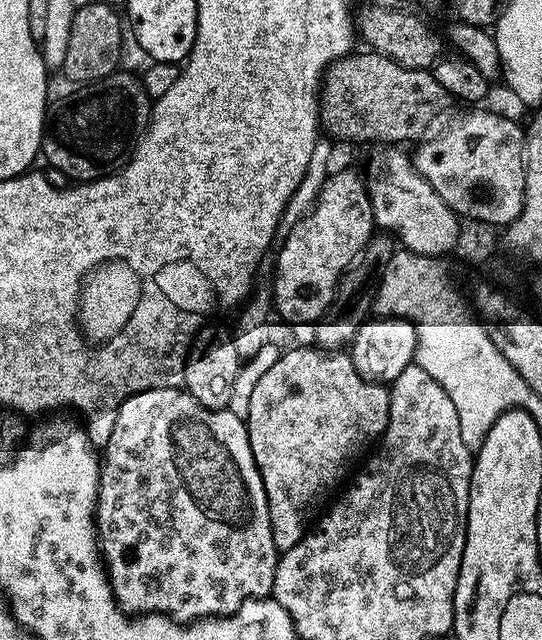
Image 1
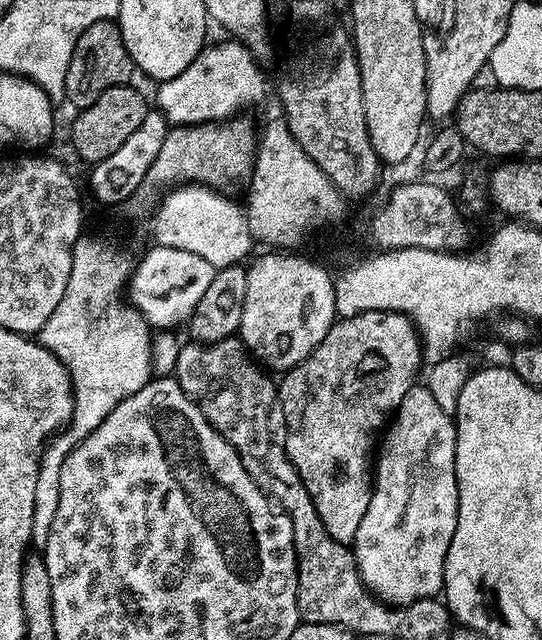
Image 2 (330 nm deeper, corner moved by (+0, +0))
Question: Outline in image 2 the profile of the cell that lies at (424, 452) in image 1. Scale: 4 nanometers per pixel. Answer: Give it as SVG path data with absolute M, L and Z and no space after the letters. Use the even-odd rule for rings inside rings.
M427 386L411 388L406 398L402 398L379 441L378 455L374 460L374 487L370 506L366 506L366 514L350 546L366 589L390 606L433 599L443 591L446 554L450 550L450 538L454 538L454 530L458 526L455 449L455 419L449 412L442 410L442 406L438 406Z

